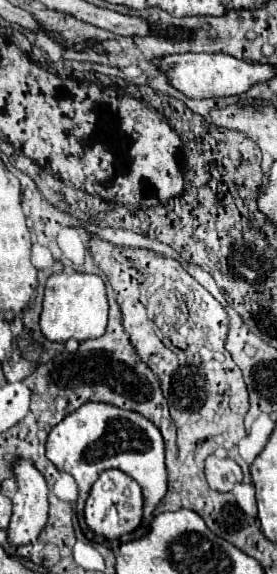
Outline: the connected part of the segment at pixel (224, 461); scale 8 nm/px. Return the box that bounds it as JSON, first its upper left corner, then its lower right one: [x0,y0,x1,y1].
[205,454,243,492]

